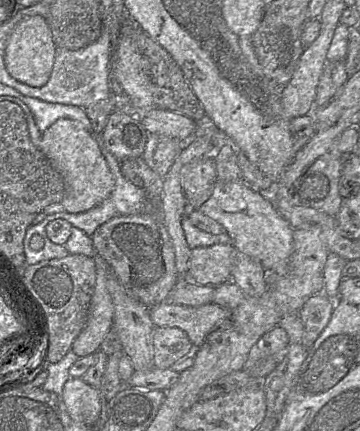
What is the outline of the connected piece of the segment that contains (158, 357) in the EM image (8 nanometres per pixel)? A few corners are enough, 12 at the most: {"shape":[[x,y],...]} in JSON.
{"shape":[[155,327],[153,366],[170,368],[192,351],[187,334]]}

